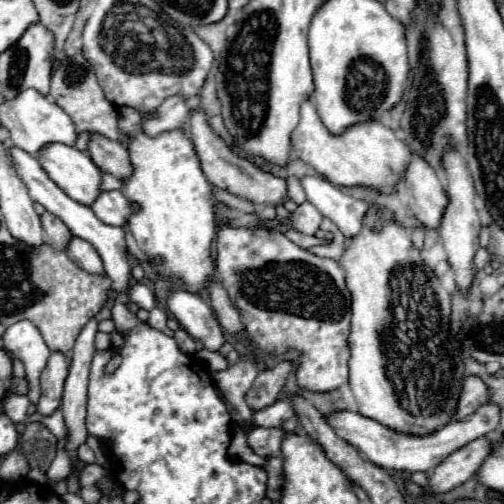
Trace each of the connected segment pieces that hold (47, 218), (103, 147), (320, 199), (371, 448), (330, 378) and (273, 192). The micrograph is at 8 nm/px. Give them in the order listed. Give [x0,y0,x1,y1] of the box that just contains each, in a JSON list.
[[42,212,70,250],[88,132,132,180],[300,176,370,236],[326,404,500,472],[216,226,350,392],[188,110,286,206]]

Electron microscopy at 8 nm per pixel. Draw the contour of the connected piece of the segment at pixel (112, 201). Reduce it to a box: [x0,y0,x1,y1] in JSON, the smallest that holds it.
[90,190,136,226]

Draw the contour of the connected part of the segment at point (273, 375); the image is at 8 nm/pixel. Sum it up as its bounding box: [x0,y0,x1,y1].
[246,360,294,410]

